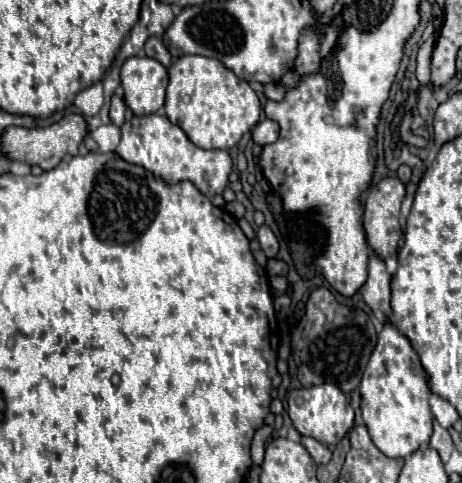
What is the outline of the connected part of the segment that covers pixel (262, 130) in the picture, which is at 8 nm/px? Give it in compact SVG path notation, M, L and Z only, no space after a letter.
M263 120L253 128L253 142L267 146L273 144L279 136L279 124L275 124L273 120Z

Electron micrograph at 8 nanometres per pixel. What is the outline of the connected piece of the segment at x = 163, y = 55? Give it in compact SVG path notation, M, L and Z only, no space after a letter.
M151 36L151 38L147 40L147 44L145 44L145 54L151 56L151 58L155 58L155 60L159 60L163 66L169 66L169 62L171 62L171 54L167 52L163 40L157 38L157 36Z

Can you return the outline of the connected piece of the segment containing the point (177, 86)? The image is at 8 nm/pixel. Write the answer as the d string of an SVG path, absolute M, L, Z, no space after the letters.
M181 56L169 68L165 110L167 118L179 124L195 146L229 150L259 122L261 102L255 90L223 62L207 56Z

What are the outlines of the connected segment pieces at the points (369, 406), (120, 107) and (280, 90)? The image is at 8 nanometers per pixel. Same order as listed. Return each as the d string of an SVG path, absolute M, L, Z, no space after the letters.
M389 320L379 332L359 392L361 392L361 414L369 430L369 436L385 456L405 458L413 454L421 444L429 442L433 434L433 416L427 402L431 394L427 384L427 374L411 342Z
M115 94L115 96L111 98L111 110L109 110L111 122L113 122L115 126L121 126L123 120L125 120L125 114L127 114L127 104L125 104L125 100L123 100L121 96Z
M266 84L264 85L264 94L271 100L280 102L284 99L286 88L282 84Z

